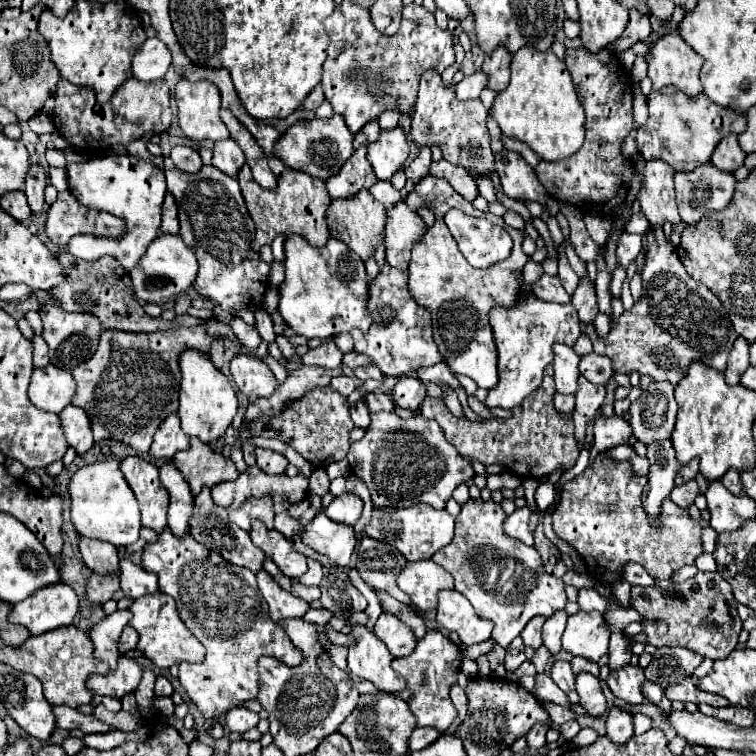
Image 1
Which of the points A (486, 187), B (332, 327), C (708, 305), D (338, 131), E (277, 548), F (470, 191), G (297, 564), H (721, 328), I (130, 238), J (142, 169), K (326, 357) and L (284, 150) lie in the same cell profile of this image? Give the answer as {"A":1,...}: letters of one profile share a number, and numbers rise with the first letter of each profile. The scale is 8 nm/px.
{"A":1,"B":2,"C":3,"D":4,"E":5,"F":6,"G":5,"H":3,"I":7,"J":7,"K":8,"L":4}

